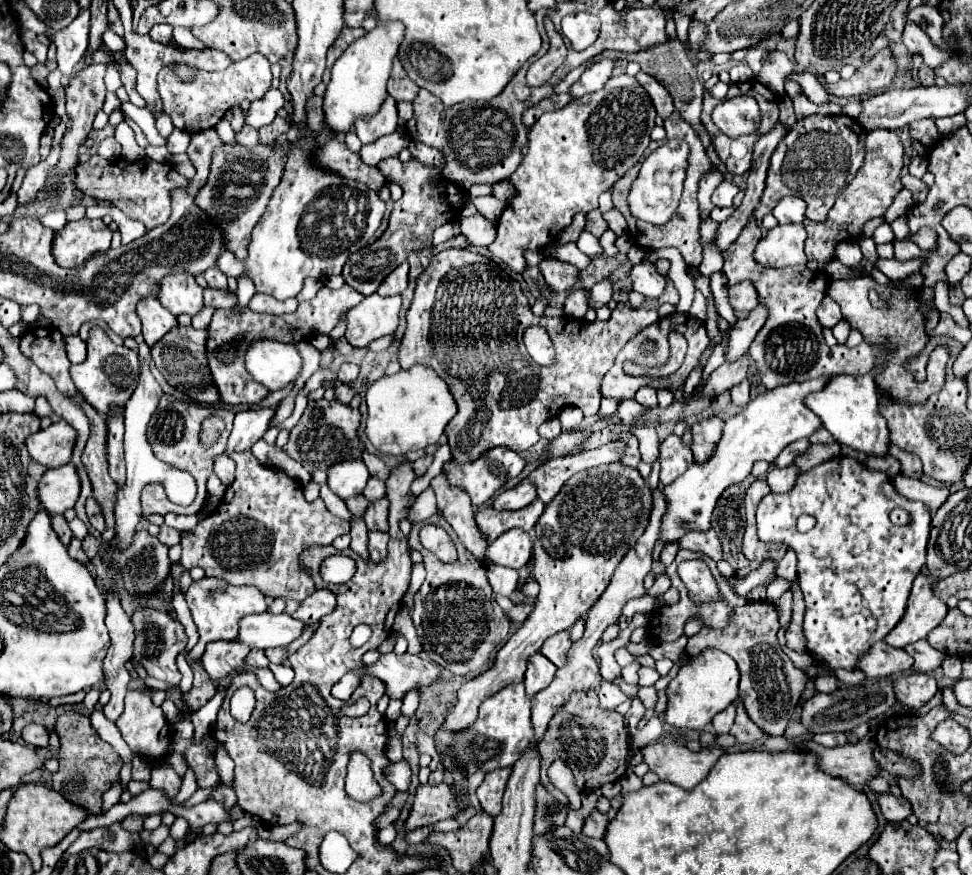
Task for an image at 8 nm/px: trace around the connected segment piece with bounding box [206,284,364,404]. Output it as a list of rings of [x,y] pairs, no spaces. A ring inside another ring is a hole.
[[[344,284],[340,290],[320,288],[314,300],[300,302],[298,310],[294,314],[256,314],[248,308],[244,308],[240,314],[234,310],[216,310],[212,316],[212,322],[208,326],[208,340],[206,340],[206,358],[212,374],[212,382],[218,388],[218,394],[228,404],[258,404],[268,390],[254,382],[250,374],[246,374],[244,368],[244,352],[246,346],[254,338],[274,338],[278,342],[300,342],[312,334],[330,334],[330,330],[340,322],[342,314],[348,312],[352,306],[360,304],[364,296]]]

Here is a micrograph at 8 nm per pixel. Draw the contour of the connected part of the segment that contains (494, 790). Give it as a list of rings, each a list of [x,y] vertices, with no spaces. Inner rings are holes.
[[[498,768],[494,772],[488,772],[484,782],[478,786],[476,796],[480,800],[480,806],[486,814],[498,816],[502,810],[502,794],[506,788],[506,778],[510,776],[510,768]]]

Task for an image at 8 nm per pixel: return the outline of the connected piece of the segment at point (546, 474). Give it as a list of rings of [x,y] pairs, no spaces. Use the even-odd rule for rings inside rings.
[[[610,442],[610,444],[604,444],[590,452],[578,452],[578,454],[554,458],[554,460],[538,466],[536,470],[532,470],[526,478],[534,482],[538,498],[544,504],[548,504],[560,492],[560,488],[572,478],[574,472],[582,472],[582,470],[588,470],[588,468],[594,468],[600,464],[614,462],[620,456],[622,456],[622,444]]]

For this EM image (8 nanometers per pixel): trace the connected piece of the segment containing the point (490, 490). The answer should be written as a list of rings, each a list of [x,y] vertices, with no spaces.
[[[500,446],[482,454],[482,458],[466,466],[458,466],[450,460],[446,462],[444,472],[448,474],[450,484],[462,486],[470,494],[472,504],[478,506],[490,500],[494,492],[508,482],[508,478],[516,478],[524,466],[526,460],[522,456]]]

